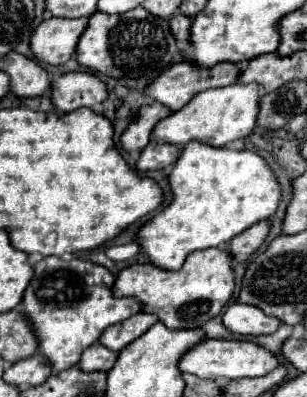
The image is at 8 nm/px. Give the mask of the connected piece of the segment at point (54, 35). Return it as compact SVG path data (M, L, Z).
M48 17L44 19L32 33L30 47L38 61L50 65L64 65L74 57L78 39L82 31L86 31L90 17L78 19L62 19Z

